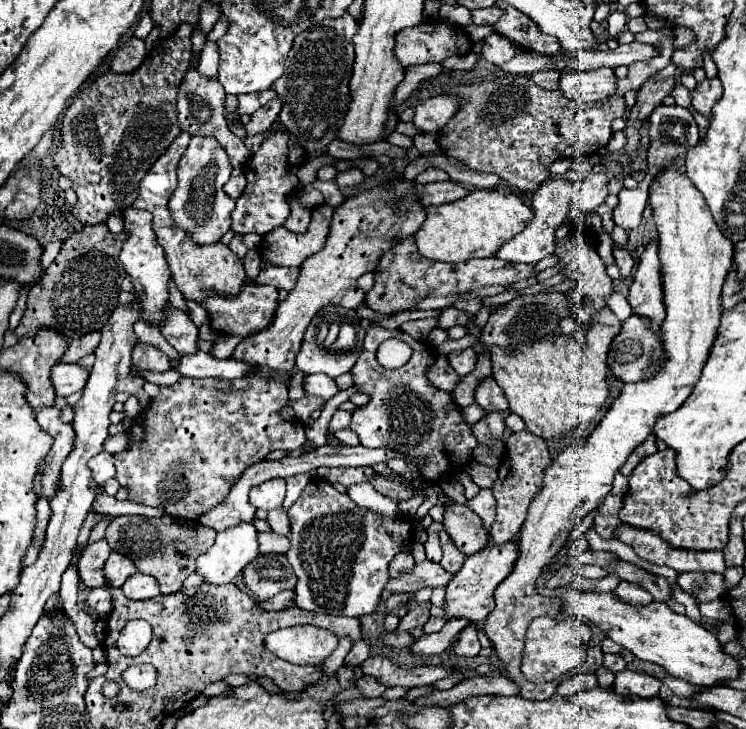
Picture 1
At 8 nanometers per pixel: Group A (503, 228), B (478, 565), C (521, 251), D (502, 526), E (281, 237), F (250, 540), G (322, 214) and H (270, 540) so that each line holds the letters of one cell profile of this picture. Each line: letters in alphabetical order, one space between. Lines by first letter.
A
B
C
D
E G
F
H

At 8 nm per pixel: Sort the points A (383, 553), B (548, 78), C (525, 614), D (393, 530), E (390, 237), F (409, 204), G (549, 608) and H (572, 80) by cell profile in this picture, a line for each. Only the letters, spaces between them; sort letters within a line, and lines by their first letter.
A D
B
C G
E F
H

